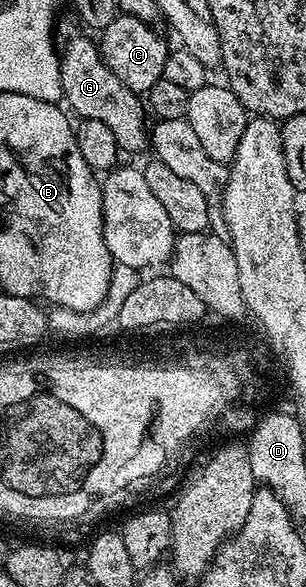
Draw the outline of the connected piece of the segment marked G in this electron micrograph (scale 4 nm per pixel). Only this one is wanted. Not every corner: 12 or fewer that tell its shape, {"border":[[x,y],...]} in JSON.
{"border":[[72,36],[60,52],[62,100],[114,133],[121,153],[150,144],[146,108]]}

